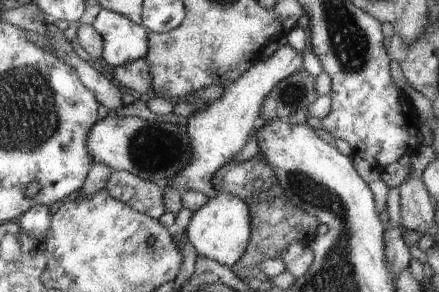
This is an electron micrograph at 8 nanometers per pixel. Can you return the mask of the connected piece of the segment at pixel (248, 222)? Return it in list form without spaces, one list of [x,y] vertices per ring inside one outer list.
[[[220,193],[215,198],[209,198],[209,202],[203,208],[193,213],[185,232],[199,255],[231,268],[233,264],[242,259],[249,248],[253,221],[253,213],[244,200],[231,193]]]

